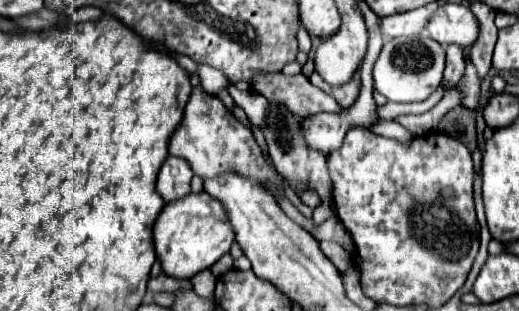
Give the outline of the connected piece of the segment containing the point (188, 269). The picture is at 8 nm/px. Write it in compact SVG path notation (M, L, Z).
M200 192L166 204L154 222L152 238L162 270L172 278L190 280L198 272L210 268L214 262L218 262L220 256L230 250L234 242L234 230L220 202L210 198L206 192Z

